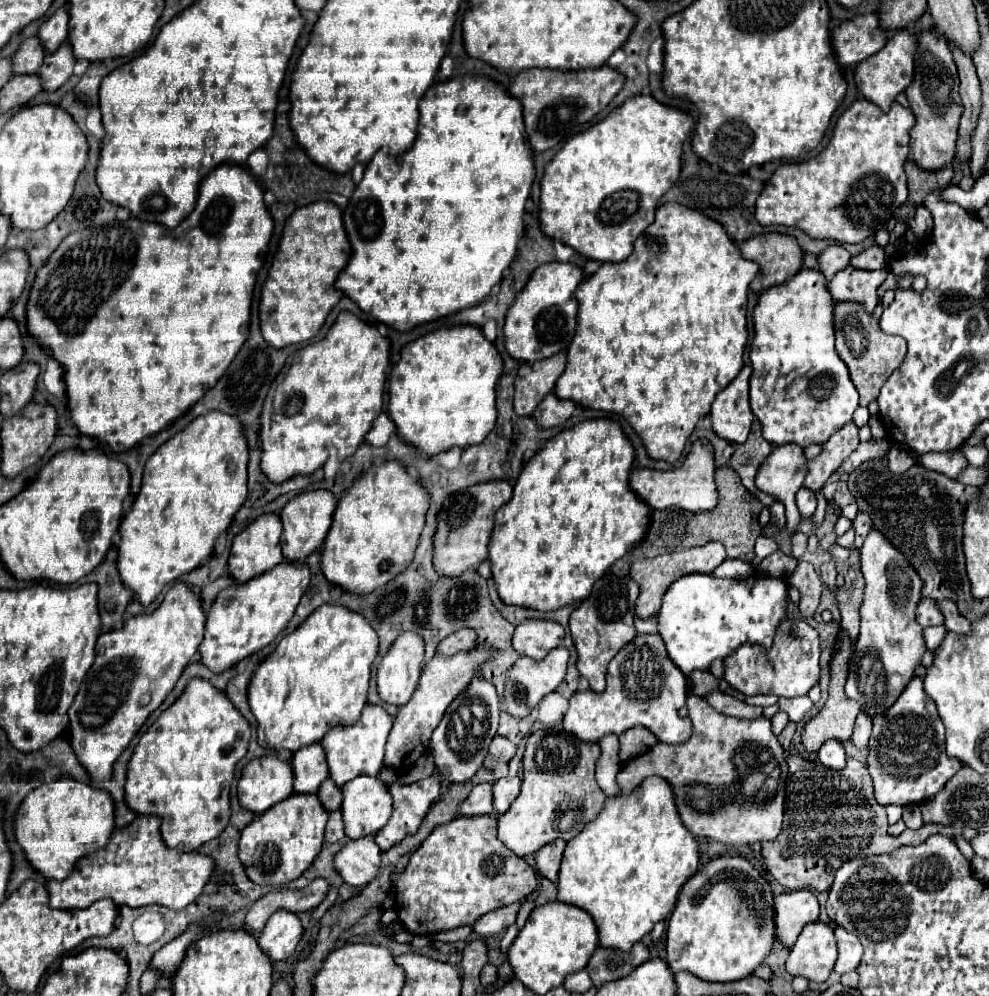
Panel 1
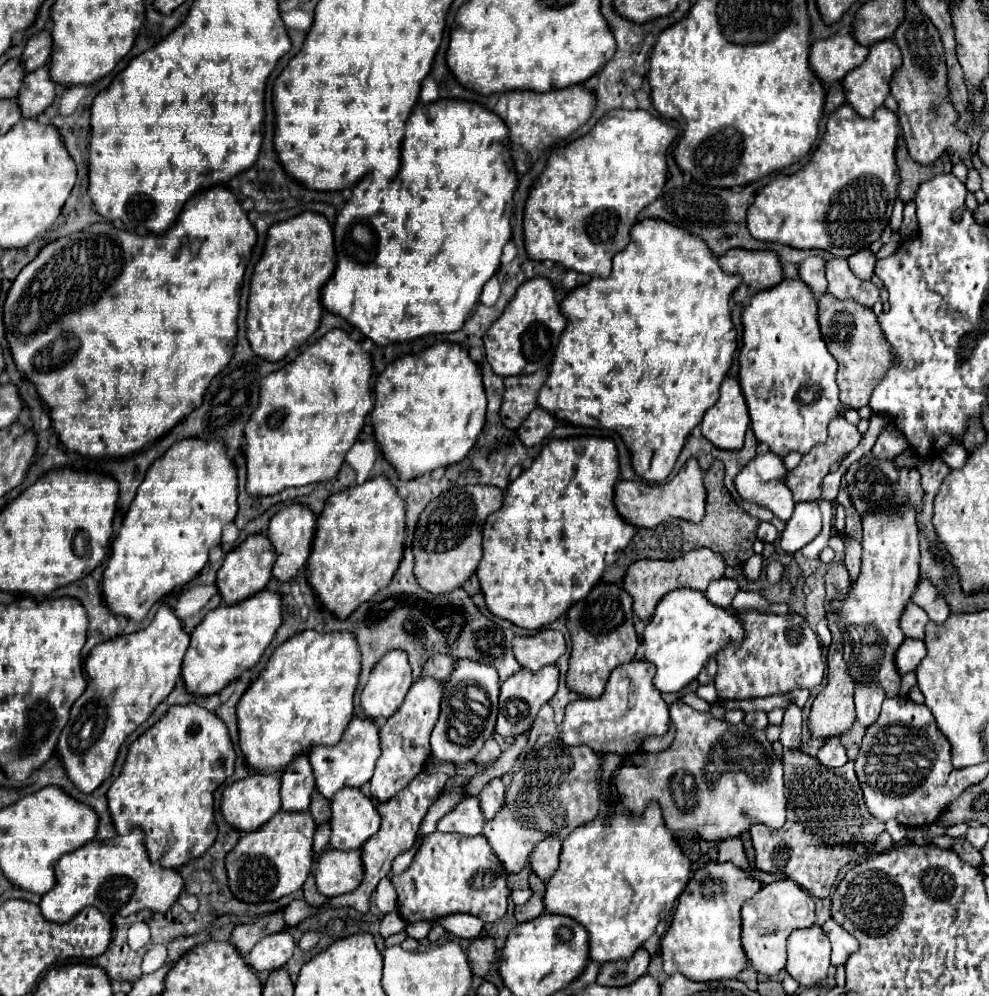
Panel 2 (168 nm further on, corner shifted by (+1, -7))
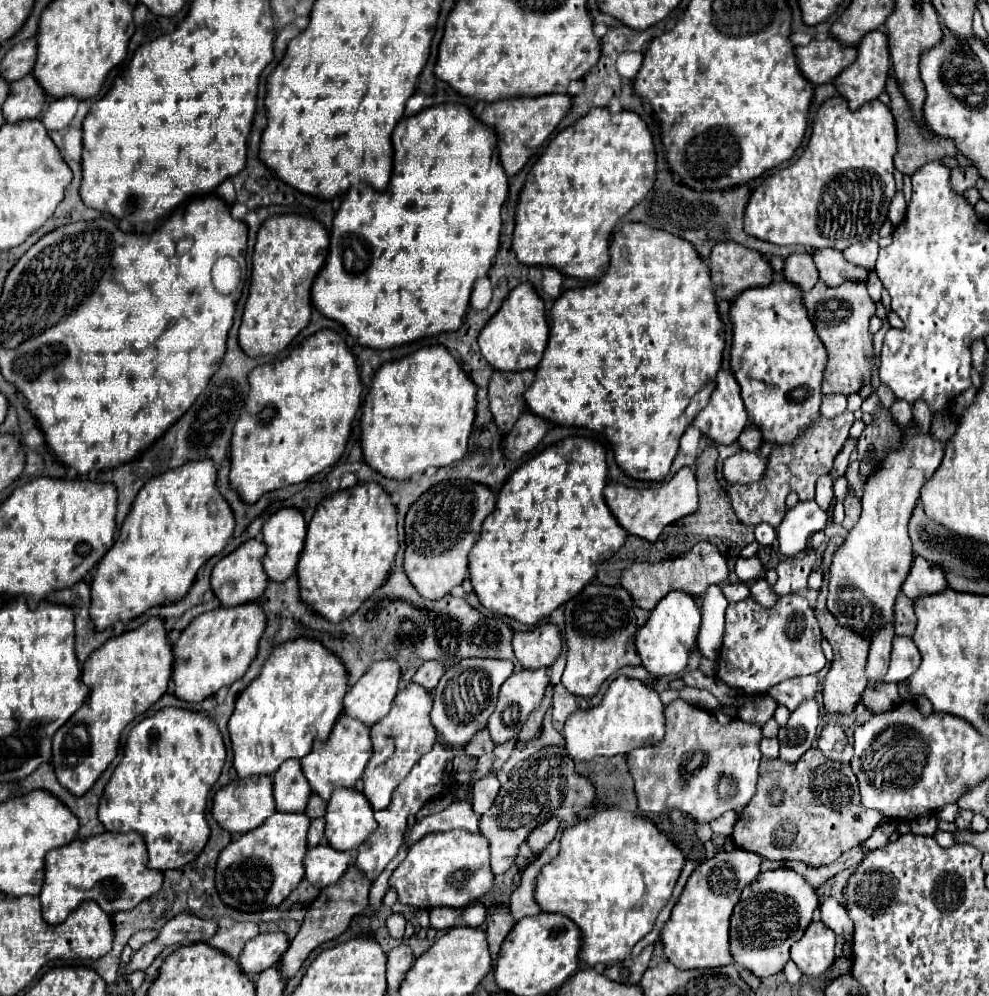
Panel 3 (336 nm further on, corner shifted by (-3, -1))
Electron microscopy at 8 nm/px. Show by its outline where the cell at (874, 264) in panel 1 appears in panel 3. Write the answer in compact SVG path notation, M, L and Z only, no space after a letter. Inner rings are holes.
M866 239L864 243L854 243L844 251L844 257L854 265L864 267L866 271L872 271L878 257L878 243L870 239Z

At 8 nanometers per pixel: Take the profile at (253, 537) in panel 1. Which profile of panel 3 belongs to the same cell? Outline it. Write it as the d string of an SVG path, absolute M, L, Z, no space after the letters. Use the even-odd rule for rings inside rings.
M248 539L246 543L242 543L236 551L232 551L230 555L222 557L216 567L212 569L212 591L214 595L220 599L220 603L224 607L234 607L240 603L250 603L250 601L258 601L266 589L268 583L268 575L262 567L262 559L266 555L266 545L258 539Z

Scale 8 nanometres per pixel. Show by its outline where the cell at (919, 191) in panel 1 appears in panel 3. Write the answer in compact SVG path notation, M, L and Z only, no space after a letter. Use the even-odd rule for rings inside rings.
M890 75L890 79L888 79L886 91L888 91L890 99L892 99L890 109L892 109L892 115L894 115L894 119L896 119L896 127L898 127L898 153L896 153L894 165L896 165L896 169L898 169L902 175L912 175L918 167L922 167L922 165L928 163L928 161L954 157L954 155L958 153L956 143L954 143L952 139L938 137L938 135L928 135L928 131L914 121L914 117L912 117L912 113L910 113L910 107L908 107L908 103L906 103L904 95L900 93L900 89L898 89L898 85L896 85L896 81L894 81L892 75Z

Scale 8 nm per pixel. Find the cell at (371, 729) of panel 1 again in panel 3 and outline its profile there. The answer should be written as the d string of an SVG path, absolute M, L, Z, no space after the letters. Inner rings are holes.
M342 715L336 721L330 739L324 743L316 743L314 749L300 763L302 763L304 777L308 779L312 791L328 801L336 787L354 787L356 781L362 779L362 773L364 773L368 761L372 759L372 753L374 753L374 749L372 749L370 727L358 719Z

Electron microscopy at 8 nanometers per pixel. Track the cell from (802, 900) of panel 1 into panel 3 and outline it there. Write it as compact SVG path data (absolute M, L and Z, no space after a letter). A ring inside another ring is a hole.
M776 869L760 873L740 895L730 921L730 951L734 963L742 969L750 969L758 977L770 977L780 973L790 959L790 947L804 927L812 921L812 913L818 907L816 891L790 869Z

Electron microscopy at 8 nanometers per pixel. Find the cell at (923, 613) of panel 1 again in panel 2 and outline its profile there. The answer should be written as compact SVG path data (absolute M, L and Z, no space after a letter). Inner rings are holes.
M910 603L908 607L904 607L902 619L900 619L900 629L910 639L922 639L924 637L924 627L926 627L928 621L930 621L928 615L918 605Z

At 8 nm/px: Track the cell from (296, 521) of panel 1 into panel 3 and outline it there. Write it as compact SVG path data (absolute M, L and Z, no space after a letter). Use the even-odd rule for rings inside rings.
M284 507L276 511L262 527L268 553L264 557L264 569L272 581L286 581L298 565L306 539L306 519L296 507Z

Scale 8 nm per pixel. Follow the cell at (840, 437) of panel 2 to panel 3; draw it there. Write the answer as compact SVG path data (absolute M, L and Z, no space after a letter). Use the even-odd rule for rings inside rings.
M844 411L842 415L838 415L834 419L820 417L812 425L812 431L808 431L808 435L800 437L796 443L792 443L788 447L780 447L780 445L774 447L774 451L770 453L768 471L766 471L766 475L760 483L754 483L754 485L748 485L748 487L728 485L726 493L732 501L732 507L738 515L738 519L742 523L748 523L748 525L768 523L772 527L778 527L780 515L784 515L784 499L790 491L796 491L800 501L814 499L816 479L824 473L830 473L834 457L844 447L852 423L854 423L854 415L850 411Z

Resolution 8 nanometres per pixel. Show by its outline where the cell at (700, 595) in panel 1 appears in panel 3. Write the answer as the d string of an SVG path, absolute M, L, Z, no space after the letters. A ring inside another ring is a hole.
M670 591L650 613L646 625L636 633L636 651L642 659L642 665L662 677L676 675L686 669L690 653L696 649L698 633L702 627L702 611L696 595L688 595L684 591Z

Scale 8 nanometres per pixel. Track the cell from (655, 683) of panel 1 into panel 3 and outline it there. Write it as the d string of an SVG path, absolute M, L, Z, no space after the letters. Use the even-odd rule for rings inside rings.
M626 675L616 677L600 705L590 709L576 709L564 725L564 739L566 749L572 753L574 761L592 759L596 755L612 757L612 755L626 755L628 751L644 745L656 745L664 739L666 733L666 719L664 719L664 705L660 701L660 693L640 679L632 679Z

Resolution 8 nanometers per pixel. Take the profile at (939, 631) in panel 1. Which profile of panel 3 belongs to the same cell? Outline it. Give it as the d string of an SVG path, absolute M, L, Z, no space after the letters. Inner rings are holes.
M894 637L894 647L892 647L892 661L890 669L884 677L884 681L904 681L908 675L912 675L920 665L920 653L918 647L912 643L912 637Z

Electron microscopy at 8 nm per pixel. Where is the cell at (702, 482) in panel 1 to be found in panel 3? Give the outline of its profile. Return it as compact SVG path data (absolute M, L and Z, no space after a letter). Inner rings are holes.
M682 467L670 481L664 481L662 485L656 485L656 487L632 489L632 487L624 487L622 483L610 481L604 489L604 497L606 497L610 511L614 513L618 523L628 533L638 535L638 537L652 541L652 543L658 539L658 535L662 533L662 529L668 523L678 521L680 517L686 517L686 515L692 515L694 511L698 511L696 475L690 467Z

